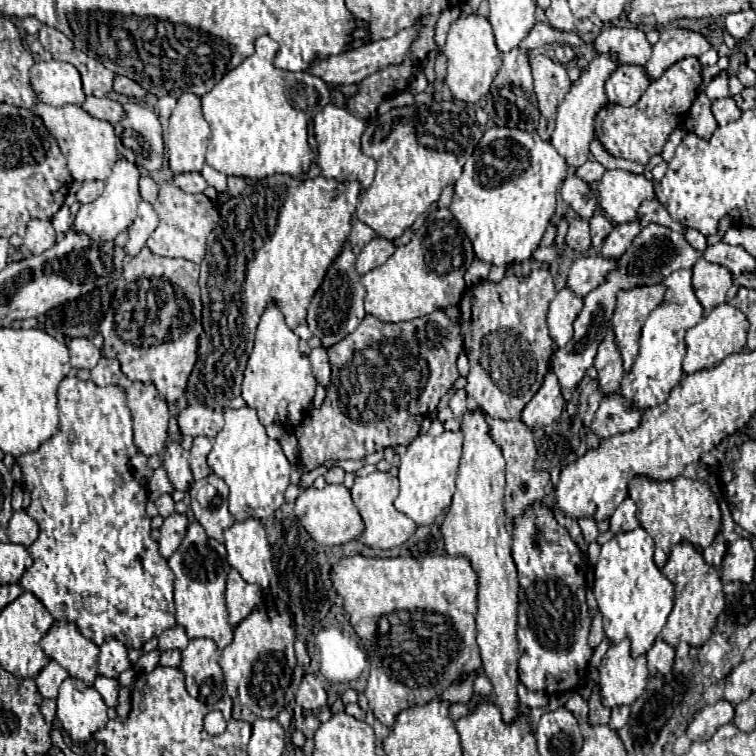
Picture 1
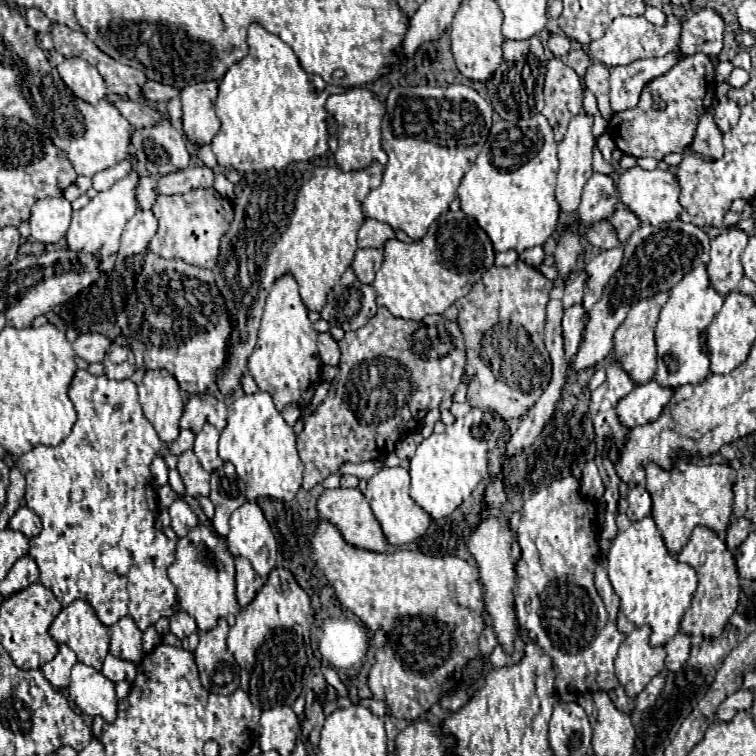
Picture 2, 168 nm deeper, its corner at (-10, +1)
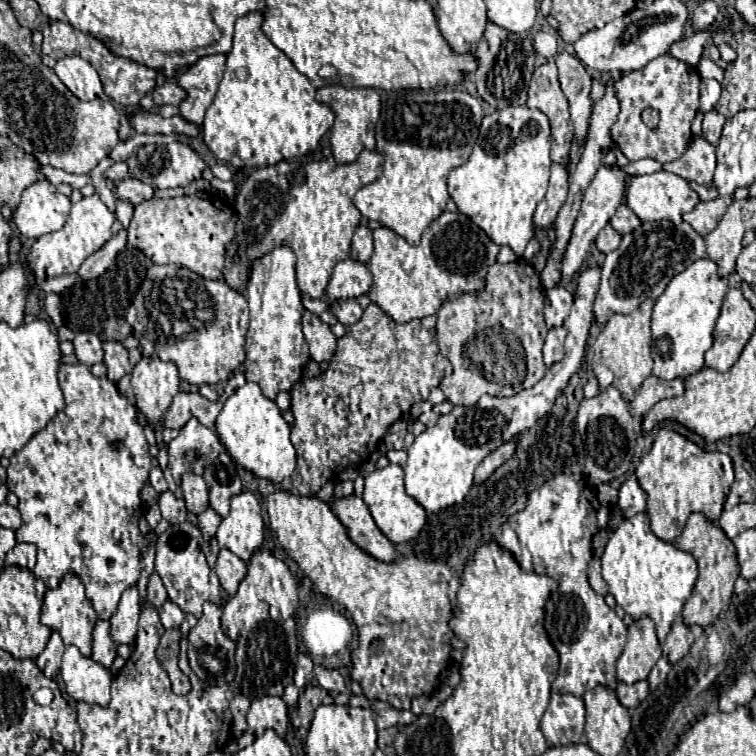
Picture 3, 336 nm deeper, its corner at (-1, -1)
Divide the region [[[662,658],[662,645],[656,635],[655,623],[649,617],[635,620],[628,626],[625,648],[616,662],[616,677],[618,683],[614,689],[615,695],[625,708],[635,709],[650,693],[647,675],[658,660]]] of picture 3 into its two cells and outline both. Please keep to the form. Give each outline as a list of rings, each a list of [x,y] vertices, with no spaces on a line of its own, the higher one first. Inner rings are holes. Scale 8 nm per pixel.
[[[649,617],[635,620],[635,622],[628,626],[625,648],[623,648],[623,652],[616,662],[617,680],[629,685],[646,680],[653,666],[655,666],[661,658],[662,645],[659,645],[653,620]]]
[[[646,680],[635,684],[624,684],[618,681],[614,689],[615,695],[625,708],[635,709],[650,693]]]

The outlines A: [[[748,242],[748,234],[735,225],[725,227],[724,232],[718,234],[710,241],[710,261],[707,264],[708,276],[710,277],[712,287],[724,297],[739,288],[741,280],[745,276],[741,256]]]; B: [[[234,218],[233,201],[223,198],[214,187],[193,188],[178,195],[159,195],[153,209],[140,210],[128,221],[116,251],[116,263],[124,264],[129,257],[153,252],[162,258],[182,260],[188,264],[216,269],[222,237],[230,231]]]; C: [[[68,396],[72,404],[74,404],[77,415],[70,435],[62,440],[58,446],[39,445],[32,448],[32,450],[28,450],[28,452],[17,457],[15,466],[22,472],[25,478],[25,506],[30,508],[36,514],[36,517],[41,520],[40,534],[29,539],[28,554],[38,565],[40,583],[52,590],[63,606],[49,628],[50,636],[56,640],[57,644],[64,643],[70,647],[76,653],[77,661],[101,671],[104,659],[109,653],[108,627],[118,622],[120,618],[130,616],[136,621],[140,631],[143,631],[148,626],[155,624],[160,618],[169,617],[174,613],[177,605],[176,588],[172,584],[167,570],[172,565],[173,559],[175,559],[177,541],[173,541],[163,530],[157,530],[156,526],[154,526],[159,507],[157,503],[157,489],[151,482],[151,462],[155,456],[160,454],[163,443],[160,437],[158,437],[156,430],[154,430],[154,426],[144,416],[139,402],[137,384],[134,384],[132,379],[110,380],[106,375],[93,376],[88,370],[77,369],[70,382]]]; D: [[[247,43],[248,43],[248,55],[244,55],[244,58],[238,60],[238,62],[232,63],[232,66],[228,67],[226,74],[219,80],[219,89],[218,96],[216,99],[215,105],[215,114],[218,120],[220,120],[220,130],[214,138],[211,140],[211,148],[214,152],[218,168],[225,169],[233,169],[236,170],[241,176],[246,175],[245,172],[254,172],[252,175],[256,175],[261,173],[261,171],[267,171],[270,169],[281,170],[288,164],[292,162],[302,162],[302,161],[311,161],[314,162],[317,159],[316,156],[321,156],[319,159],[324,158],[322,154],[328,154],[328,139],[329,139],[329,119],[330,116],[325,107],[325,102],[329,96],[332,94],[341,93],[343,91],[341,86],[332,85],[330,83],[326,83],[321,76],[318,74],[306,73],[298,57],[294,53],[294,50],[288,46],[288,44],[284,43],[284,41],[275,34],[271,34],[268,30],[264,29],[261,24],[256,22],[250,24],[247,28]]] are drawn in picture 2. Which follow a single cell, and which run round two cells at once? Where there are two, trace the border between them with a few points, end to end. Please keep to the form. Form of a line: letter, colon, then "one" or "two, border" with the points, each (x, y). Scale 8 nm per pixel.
A: one
B: two, border (151, 210), (156, 221), (156, 230), (147, 243), (146, 251)
C: two, border (63, 607), (74, 599), (83, 599), (107, 627)
D: one

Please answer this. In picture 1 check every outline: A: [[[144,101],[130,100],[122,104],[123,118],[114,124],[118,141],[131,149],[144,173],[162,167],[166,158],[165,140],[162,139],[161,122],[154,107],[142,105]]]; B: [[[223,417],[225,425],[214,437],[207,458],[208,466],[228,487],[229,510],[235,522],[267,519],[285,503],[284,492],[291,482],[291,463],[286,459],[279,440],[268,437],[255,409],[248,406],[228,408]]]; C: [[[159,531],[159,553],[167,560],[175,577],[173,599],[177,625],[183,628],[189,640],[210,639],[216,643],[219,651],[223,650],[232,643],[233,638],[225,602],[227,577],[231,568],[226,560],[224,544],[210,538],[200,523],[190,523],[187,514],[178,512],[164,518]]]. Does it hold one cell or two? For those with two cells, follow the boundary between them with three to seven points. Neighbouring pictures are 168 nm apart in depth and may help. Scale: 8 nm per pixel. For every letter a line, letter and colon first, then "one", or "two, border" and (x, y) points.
A: one
B: one
C: two, border (189, 522), (177, 549), (166, 559)

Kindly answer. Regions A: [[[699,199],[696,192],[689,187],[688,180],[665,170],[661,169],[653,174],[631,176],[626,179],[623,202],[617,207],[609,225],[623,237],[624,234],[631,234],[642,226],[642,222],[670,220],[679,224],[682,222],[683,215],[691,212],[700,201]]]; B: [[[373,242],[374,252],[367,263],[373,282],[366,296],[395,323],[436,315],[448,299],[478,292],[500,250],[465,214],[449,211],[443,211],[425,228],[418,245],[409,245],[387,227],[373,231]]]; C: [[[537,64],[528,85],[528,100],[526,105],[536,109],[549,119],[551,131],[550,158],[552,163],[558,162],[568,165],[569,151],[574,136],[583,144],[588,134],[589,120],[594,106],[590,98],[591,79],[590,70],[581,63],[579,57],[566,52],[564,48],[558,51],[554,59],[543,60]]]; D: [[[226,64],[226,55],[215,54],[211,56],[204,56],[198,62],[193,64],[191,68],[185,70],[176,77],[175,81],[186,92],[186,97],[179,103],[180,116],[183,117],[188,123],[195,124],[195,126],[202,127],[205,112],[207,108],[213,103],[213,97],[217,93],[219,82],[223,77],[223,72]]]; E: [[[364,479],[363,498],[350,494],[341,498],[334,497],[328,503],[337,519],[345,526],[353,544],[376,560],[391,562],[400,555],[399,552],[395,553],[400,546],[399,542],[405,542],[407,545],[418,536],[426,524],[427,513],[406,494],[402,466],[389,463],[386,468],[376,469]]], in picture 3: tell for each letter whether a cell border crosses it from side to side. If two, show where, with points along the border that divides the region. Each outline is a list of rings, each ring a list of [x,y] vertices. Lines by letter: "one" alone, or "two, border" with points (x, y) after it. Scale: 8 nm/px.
A: two, border (622, 202), (632, 211), (642, 221)
B: one
C: two, border (555, 59), (560, 89), (568, 103), (568, 112), (573, 125), (574, 135)
D: one
E: two, border (363, 498), (370, 516), (378, 529), (397, 547)

